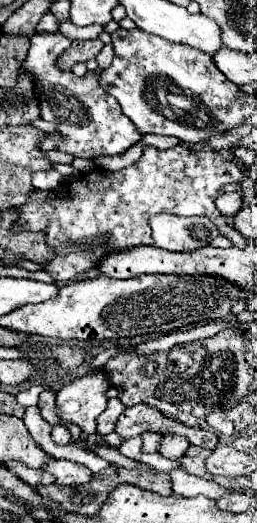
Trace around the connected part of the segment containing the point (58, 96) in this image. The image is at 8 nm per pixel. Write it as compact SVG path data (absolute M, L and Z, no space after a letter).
M61 32L57 34L33 34L31 48L23 64L23 74L29 74L35 82L35 94L39 98L41 118L55 124L55 132L63 138L57 144L57 150L67 152L75 158L95 158L95 156L115 156L123 154L131 146L135 146L143 134L135 128L135 124L121 114L119 102L111 98L99 86L101 68L95 72L87 72L81 78L71 72L63 72L57 68L59 52L69 48L69 38Z

